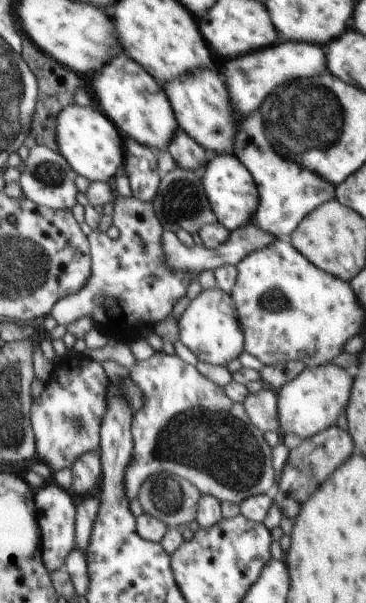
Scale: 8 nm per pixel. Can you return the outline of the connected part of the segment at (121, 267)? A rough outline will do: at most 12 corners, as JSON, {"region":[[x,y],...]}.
{"region":[[116,195],[119,237],[92,231],[85,287],[59,325],[117,340],[171,317],[199,273],[165,265],[152,203]]}

